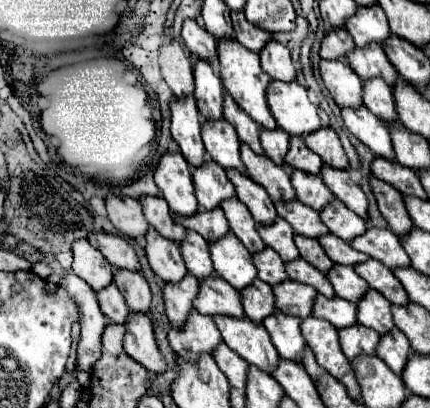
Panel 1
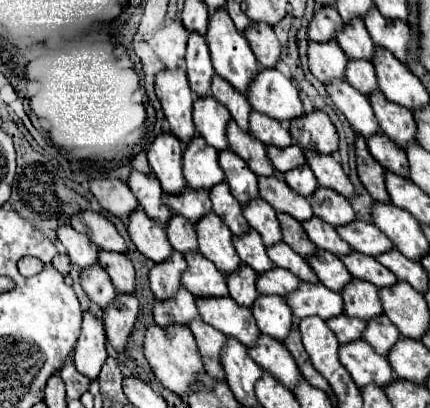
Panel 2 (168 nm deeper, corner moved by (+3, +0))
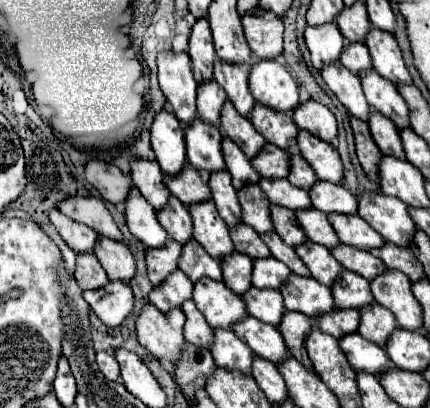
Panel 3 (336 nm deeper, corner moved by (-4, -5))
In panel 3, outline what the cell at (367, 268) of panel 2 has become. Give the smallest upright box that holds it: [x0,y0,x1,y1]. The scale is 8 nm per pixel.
[331,244,387,280]

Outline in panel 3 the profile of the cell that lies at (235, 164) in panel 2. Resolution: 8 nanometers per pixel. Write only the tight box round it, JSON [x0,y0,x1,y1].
[223,138,261,190]

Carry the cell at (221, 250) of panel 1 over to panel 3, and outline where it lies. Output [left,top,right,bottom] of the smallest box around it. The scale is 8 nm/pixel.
[189,202,235,260]

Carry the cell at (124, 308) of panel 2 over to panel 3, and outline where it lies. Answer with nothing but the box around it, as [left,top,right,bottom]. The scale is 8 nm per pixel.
[83,282,133,328]

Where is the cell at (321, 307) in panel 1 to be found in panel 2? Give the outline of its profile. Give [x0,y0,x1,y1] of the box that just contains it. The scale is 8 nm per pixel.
[284,281,342,321]

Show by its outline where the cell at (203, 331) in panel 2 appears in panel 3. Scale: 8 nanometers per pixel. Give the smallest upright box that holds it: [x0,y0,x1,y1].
[183,302,213,350]

